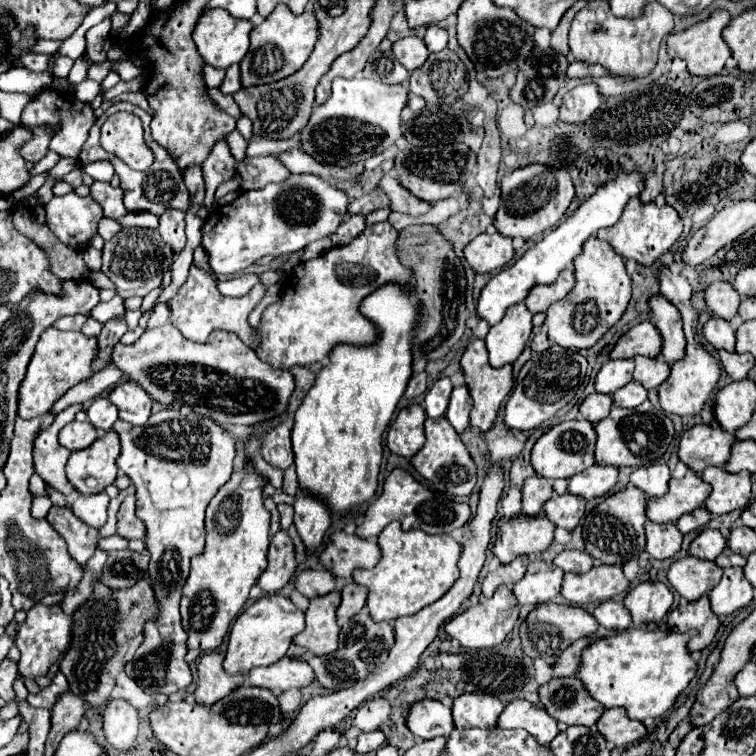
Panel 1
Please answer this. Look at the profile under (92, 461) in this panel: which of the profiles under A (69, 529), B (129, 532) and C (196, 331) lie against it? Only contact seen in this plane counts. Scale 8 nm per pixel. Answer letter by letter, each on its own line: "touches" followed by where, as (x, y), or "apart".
A: apart
B: apart
C: apart

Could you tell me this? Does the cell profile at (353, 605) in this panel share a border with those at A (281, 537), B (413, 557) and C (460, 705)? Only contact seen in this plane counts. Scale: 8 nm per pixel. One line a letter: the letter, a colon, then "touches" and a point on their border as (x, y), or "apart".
A: apart
B: touches (364, 587)
C: apart

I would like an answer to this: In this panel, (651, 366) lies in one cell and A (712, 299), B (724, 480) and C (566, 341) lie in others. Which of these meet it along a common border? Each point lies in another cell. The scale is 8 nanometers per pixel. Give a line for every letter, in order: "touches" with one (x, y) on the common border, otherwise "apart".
A: apart
B: apart
C: apart

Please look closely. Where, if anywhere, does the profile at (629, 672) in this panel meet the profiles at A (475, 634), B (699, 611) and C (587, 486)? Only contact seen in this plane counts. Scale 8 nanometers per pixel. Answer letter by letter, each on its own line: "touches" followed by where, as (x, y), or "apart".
A: apart
B: touches (684, 634)
C: apart

